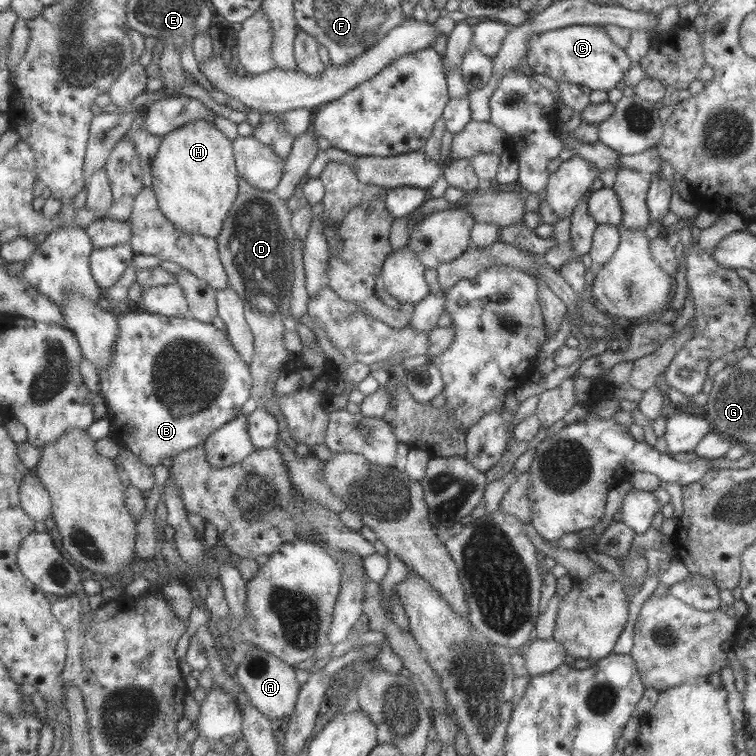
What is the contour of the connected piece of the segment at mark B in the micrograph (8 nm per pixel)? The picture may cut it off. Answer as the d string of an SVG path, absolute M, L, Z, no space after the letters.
M132 307L128 312L119 312L120 333L115 341L114 353L110 360L110 365L100 372L101 382L99 383L100 392L105 400L105 405L108 407L107 417L111 419L112 429L110 437L115 439L120 445L125 448L130 448L145 464L151 466L159 466L163 464L163 460L169 456L174 459L182 452L189 451L206 444L206 440L210 436L225 426L231 420L243 416L243 404L252 396L252 388L254 387L254 376L250 364L239 354L238 349L232 343L230 336L226 330L219 330L213 324L203 322L191 317L170 317L160 314L153 314L147 311L140 310L137 307Z

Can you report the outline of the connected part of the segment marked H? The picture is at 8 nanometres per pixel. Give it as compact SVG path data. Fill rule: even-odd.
M196 120L163 138L159 155L153 160L154 190L161 211L179 230L189 234L202 234L209 238L218 239L221 236L231 210L238 200L240 190L241 177L236 164L233 141L229 140L210 120Z

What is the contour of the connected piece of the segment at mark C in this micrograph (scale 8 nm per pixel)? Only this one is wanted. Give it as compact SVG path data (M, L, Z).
M576 24L535 33L526 42L524 59L532 72L545 74L555 81L564 80L591 90L604 91L620 87L625 73L634 64L625 55L624 49L613 44L602 25Z

